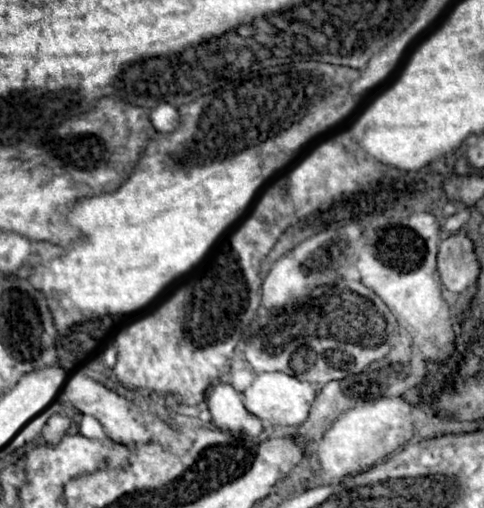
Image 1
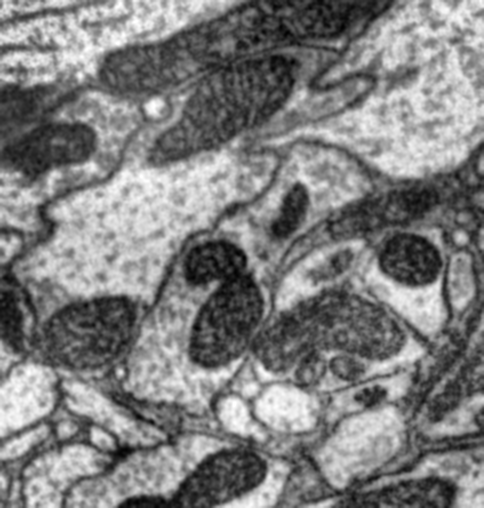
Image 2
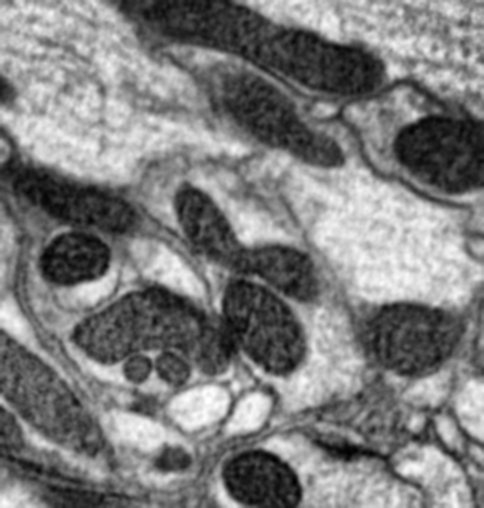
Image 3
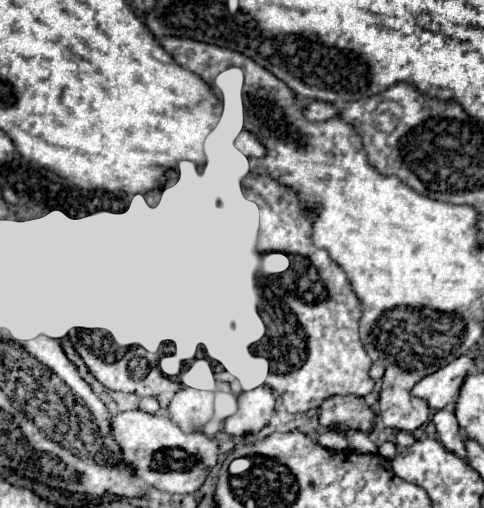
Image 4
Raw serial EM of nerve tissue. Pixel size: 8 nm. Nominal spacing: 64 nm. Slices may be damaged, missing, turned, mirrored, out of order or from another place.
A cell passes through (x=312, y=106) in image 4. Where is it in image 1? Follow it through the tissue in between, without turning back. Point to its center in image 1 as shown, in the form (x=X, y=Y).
(x=164, y=117)

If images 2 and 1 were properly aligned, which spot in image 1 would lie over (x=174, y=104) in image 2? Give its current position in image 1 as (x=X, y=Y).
(x=185, y=116)

